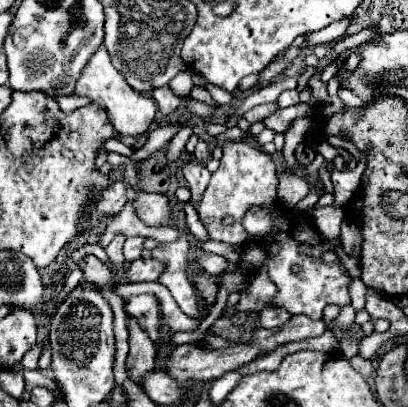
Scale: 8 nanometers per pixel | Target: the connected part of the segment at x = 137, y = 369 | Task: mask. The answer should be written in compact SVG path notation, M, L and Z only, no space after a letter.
M135 317L129 319L129 345L131 349L125 361L125 369L129 373L129 379L143 387L145 375L155 369L155 347Z

